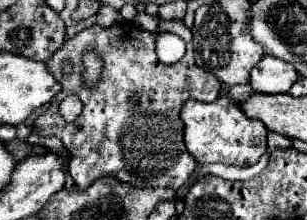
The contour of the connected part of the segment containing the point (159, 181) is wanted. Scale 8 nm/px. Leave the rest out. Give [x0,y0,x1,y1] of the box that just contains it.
[33,20,221,190]

